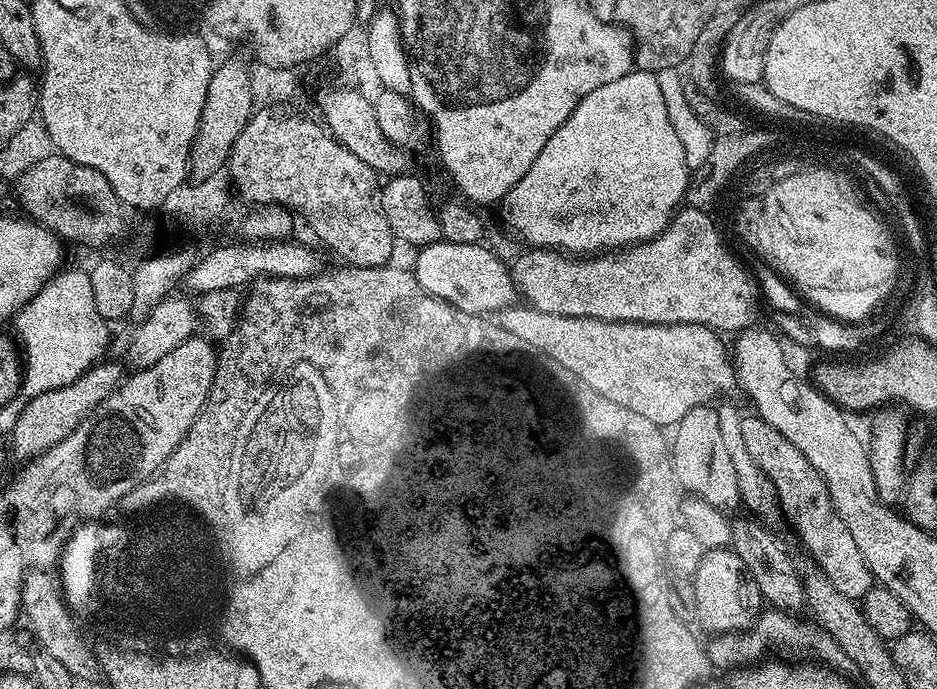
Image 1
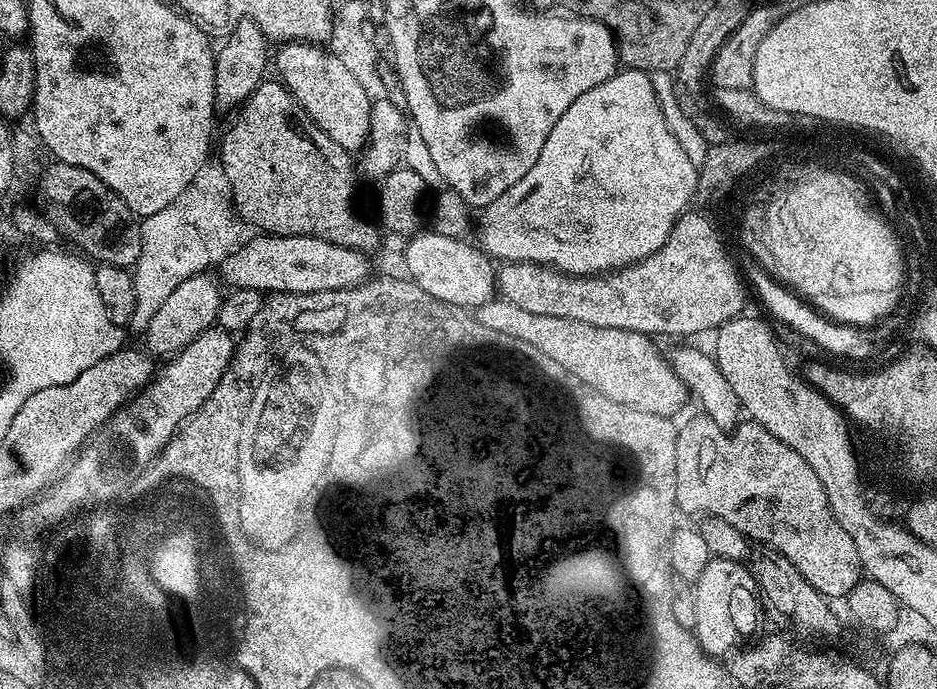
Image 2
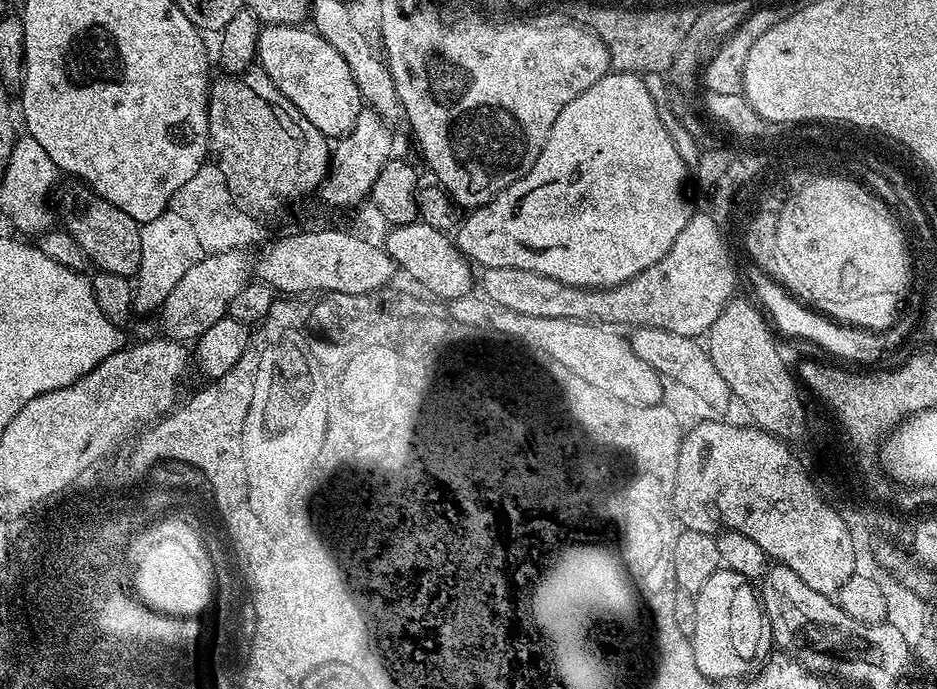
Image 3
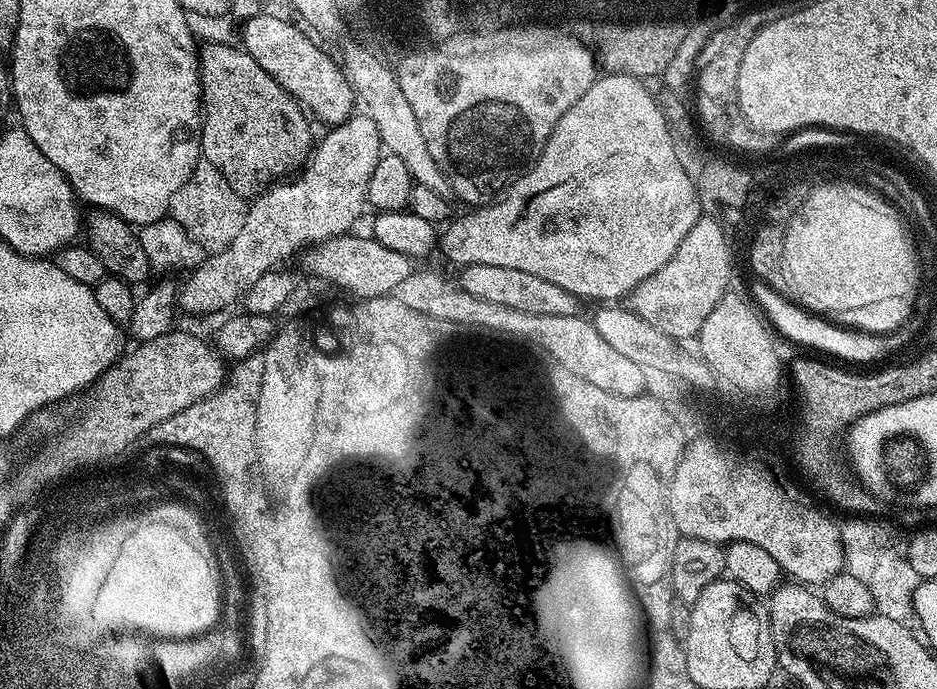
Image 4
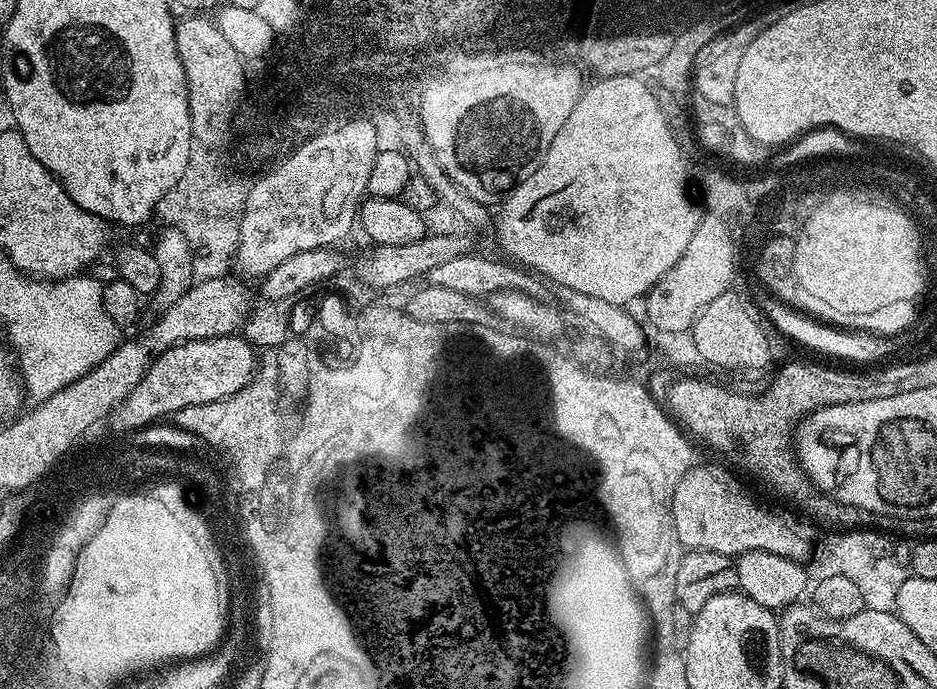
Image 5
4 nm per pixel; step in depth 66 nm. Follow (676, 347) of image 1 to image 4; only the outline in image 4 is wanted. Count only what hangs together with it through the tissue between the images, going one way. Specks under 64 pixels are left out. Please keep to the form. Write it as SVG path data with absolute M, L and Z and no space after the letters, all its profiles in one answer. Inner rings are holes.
M420 271L413 275L409 283L403 285L402 292L404 303L430 318L471 328L485 328L491 332L498 332L502 336L511 336L520 342L529 340L532 343L529 345L547 354L555 363L566 366L570 374L602 390L619 396L638 396L645 391L642 370L637 362L632 362L625 355L618 354L617 350L614 350L614 347L598 334L593 321L588 318L583 320L583 315L551 316L510 310L510 306L497 306L494 302L474 298L474 294L466 294L459 286L452 285L451 288L448 284L439 284L434 277Z

